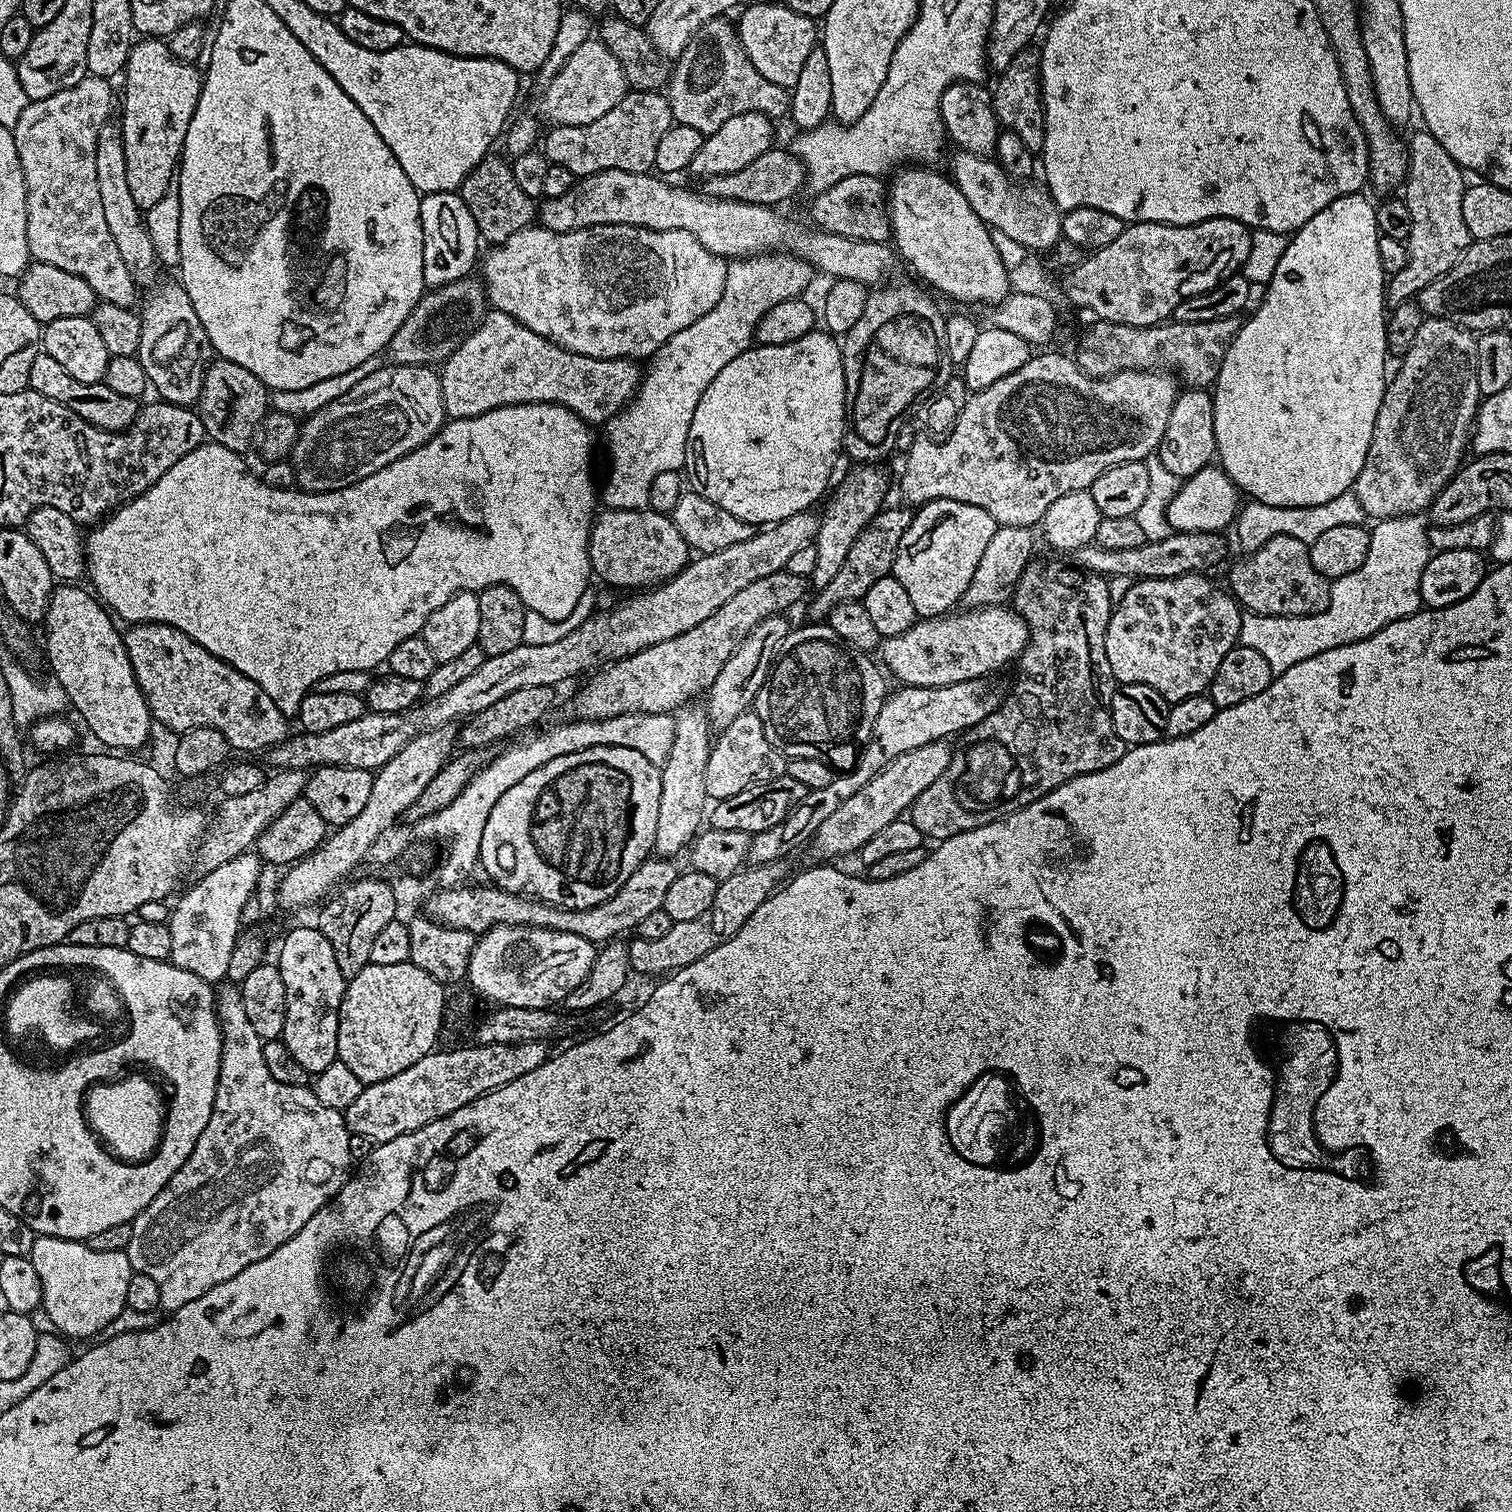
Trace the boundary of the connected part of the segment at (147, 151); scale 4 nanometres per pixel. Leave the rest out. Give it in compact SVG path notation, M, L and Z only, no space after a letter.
M144 38L133 43L132 52L128 55L128 67L123 75L124 80L124 113L120 116L118 131L124 139L126 154L126 183L130 186L130 194L134 202L138 202L141 210L156 205L166 194L166 190L174 187L174 177L178 172L180 154L184 151L186 130L190 126L190 118L194 118L194 110L198 106L202 76L191 64L183 64L170 54L167 43L160 38Z

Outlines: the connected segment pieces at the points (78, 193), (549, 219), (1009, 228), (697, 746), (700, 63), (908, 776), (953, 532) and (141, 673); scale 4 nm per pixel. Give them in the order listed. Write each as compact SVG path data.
M89 74L70 90L58 90L50 98L31 101L22 110L14 131L26 178L29 257L58 266L66 274L76 274L105 304L132 308L138 281L122 262L118 246L114 246L114 234L106 224L102 194L98 192L96 151L112 108L112 88L108 84L105 77Z
M602 170L596 172L592 176L586 176L577 179L576 185L570 190L566 190L566 194L562 194L558 198L547 198L541 203L538 208L538 220L543 227L547 228L549 232L573 232L574 230L582 230L583 228L590 228L593 224L625 224L626 226L638 226L639 228L649 228L650 230L686 230L690 234L694 234L694 238L698 238L698 242L702 242L702 246L706 246L706 250L710 250L716 256L725 258L751 258L753 256L763 256L765 254L787 254L796 257L797 260L805 260L811 264L817 273L825 272L830 276L833 281L850 279L854 282L862 283L867 286L880 286L885 283L884 280L892 272L892 256L894 260L894 252L887 243L879 244L878 242L862 242L854 238L842 238L838 234L830 234L829 232L821 232L815 227L807 226L803 228L800 224L795 224L792 220L787 220L784 216L779 216L775 207L766 204L751 204L750 202L734 202L733 200L719 200L713 196L700 192L687 192L684 188L679 188L676 184L667 184L667 179L661 178L656 174L649 174L647 172L631 172L630 170Z
M953 151L952 172L950 178L962 190L962 195L966 197L966 202L970 202L970 207L974 209L974 214L982 218L982 222L988 225L989 229L995 230L999 235L1010 238L1018 242L1025 250L1041 248L1047 250L1053 248L1062 239L1061 217L1062 213L1057 204L1052 201L1052 196L1039 183L1017 182L1009 176L995 159L975 156L973 152Z
M692 702L679 709L675 717L674 744L660 768L662 798L658 802L658 830L654 849L655 855L660 858L675 857L675 852L683 848L685 851L686 846L696 839L706 820L706 805L709 803L706 794L706 762L714 736L710 731L707 707L700 705L699 708L698 705Z
M724 18L708 20L694 33L682 54L675 57L666 85L673 121L694 126L694 130L705 137L714 134L722 122L738 118L738 114L757 112L777 118L787 117L790 112L789 89L770 82L770 78L762 78L762 74L754 70L754 62L750 62L740 45L737 29L726 21Z
M935 740L926 742L926 746L918 746L915 750L906 750L906 754L898 754L894 762L890 762L858 794L853 794L847 802L842 802L822 826L814 833L810 841L813 861L832 862L835 856L844 856L847 852L859 853L860 848L878 830L883 830L886 825L901 819L911 809L913 802L922 794L922 790L930 790L942 774L946 774L946 766L952 761L953 745L948 740Z
M931 500L915 509L902 542L898 542L891 575L902 582L917 617L951 613L963 601L964 591L970 586L974 570L978 570L978 562L997 527L996 520L986 510L966 502Z
M133 624L123 633L124 646L126 654L130 658L130 666L134 670L134 678L138 682L138 686L142 690L142 694L146 698L148 708L152 711L152 719L159 727L171 728L173 732L179 734L181 732L189 732L196 727L214 727L228 739L229 749L240 751L240 754L252 754L248 752L263 753L269 748L275 747L276 744L283 743L290 735L288 729L289 721L285 718L276 703L270 698L270 694L266 694L266 690L262 690L262 686L258 686L258 682L254 682L250 678L246 678L246 674L242 674L238 670L234 670L234 666L230 666L226 662L222 662L222 658L218 658L214 654L210 654L210 650L206 650L202 646L198 646L198 642L194 642L182 630L178 630L169 624Z

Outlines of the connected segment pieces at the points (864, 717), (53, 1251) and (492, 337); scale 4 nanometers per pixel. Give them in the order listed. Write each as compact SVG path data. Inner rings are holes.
M827 622L805 625L789 631L768 681L758 690L754 710L766 726L766 738L785 756L818 758L837 773L851 772L884 705L885 673L868 654L859 657L859 668L857 657Z
M37 1235L30 1259L42 1282L42 1307L62 1337L91 1341L128 1307L126 1286L133 1271L127 1251L99 1252L90 1250L87 1242Z
M489 310L484 313L483 322L467 336L462 346L458 346L458 350L454 350L454 354L450 354L450 358L444 361L439 369L444 415L461 420L511 404L557 404L569 408L590 426L604 426L613 416L627 408L628 401L635 396L636 389L640 387L642 368L636 364L639 363L632 358L607 360L574 354L542 338L542 334L534 334L534 330L510 318L510 314Z

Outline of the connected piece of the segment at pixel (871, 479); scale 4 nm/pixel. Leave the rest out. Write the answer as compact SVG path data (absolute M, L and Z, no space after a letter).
M864 462L853 468L856 469L846 473L840 485L839 483L835 485L836 493L834 488L823 505L825 508L820 516L820 529L814 541L816 559L810 577L811 587L813 584L813 589L816 590L825 588L838 575L838 570L842 570L842 565L846 562L846 554L850 554L850 546L854 546L854 538L862 534L864 527L878 515L887 501L884 499L888 496L888 476L880 466L872 462Z

